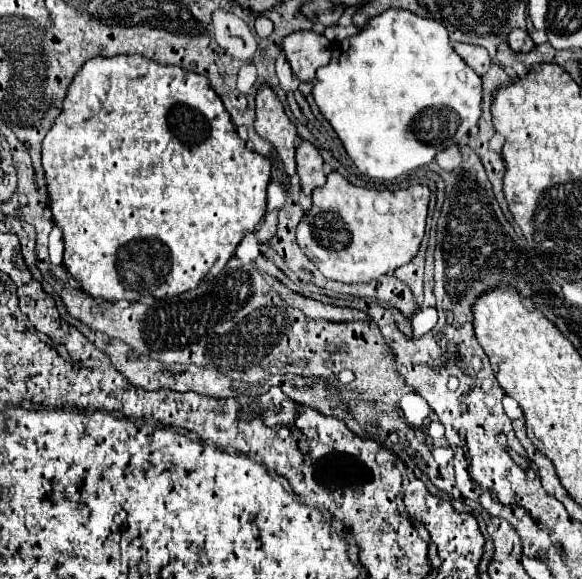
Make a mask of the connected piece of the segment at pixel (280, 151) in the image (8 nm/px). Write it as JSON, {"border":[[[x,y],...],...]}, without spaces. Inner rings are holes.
{"border":[[[260,86],[256,94],[256,120],[254,120],[256,134],[268,140],[280,162],[284,164],[284,174],[294,176],[296,174],[296,160],[294,160],[294,150],[296,150],[296,128],[284,114],[282,104],[278,102],[274,90],[268,86]]]}

